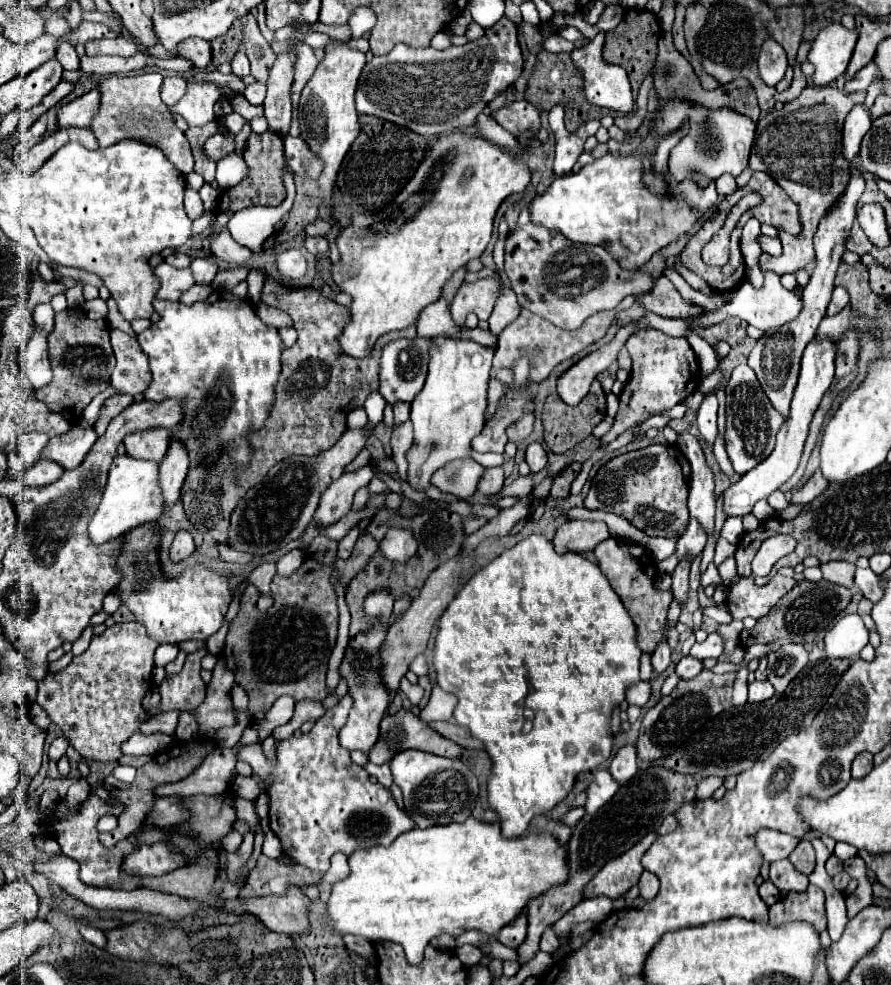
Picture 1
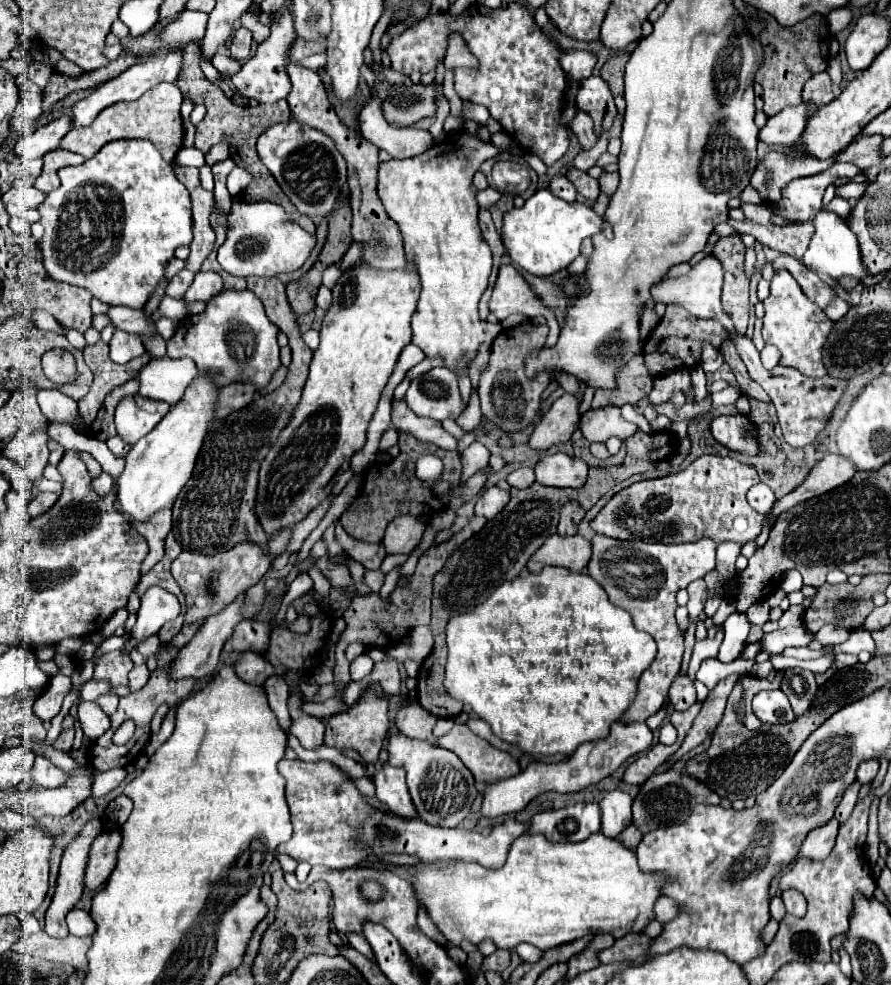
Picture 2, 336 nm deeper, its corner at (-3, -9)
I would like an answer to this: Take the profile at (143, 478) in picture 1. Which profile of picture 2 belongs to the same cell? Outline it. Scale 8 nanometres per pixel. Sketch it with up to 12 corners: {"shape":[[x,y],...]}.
{"shape":[[196,377],[132,445],[118,499],[134,521],[172,505],[214,423]]}

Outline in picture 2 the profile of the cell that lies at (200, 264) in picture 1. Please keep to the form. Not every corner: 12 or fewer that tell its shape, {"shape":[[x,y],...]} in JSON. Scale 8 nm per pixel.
{"shape":[[232,199],[218,263],[298,271],[316,237],[276,203]]}

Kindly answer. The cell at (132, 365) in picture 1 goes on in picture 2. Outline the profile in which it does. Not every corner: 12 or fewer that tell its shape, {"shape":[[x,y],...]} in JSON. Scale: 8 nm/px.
{"shape":[[114,331],[110,359],[128,363],[144,353],[138,335]]}

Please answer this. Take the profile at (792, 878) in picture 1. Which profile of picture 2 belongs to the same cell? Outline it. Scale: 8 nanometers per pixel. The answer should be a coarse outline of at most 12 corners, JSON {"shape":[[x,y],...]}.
{"shape":[[794,889],[782,893],[786,913],[806,915],[806,899]]}

